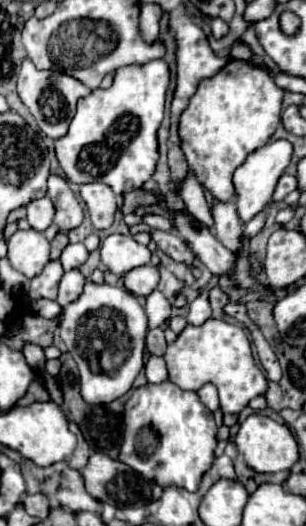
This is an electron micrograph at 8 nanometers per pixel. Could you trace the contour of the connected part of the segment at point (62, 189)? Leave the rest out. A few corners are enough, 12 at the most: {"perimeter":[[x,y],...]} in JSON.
{"perimeter":[[49,177],[47,197],[55,225],[67,233],[81,225],[83,209],[67,179]]}

